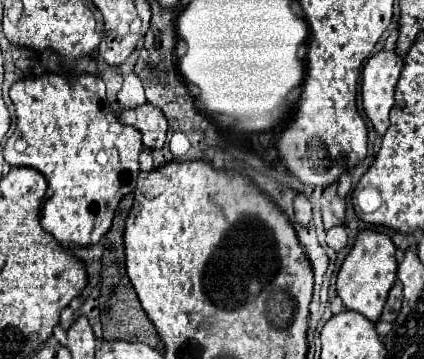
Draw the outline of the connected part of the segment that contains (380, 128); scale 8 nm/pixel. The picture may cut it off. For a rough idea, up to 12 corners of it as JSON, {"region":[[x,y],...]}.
{"region":[[396,52],[362,70],[362,108],[384,136],[402,70]]}

